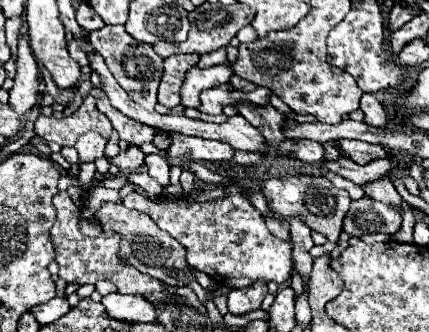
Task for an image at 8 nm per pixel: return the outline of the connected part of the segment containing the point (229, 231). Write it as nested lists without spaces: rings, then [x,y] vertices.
[[[131,192],[123,204],[131,210],[139,210],[147,216],[151,216],[151,220],[163,228],[165,232],[169,232],[183,248],[185,248],[185,260],[189,266],[205,272],[215,284],[219,286],[229,286],[229,288],[245,288],[249,284],[253,284],[255,280],[265,280],[265,282],[277,282],[277,284],[285,284],[291,276],[293,276],[293,260],[291,260],[291,242],[281,240],[277,236],[273,236],[263,220],[263,214],[259,210],[255,210],[249,200],[243,194],[229,194],[223,200],[215,200],[215,202],[205,202],[205,204],[189,204],[185,200],[169,200],[169,202],[151,202],[147,198],[143,198],[137,192]]]

